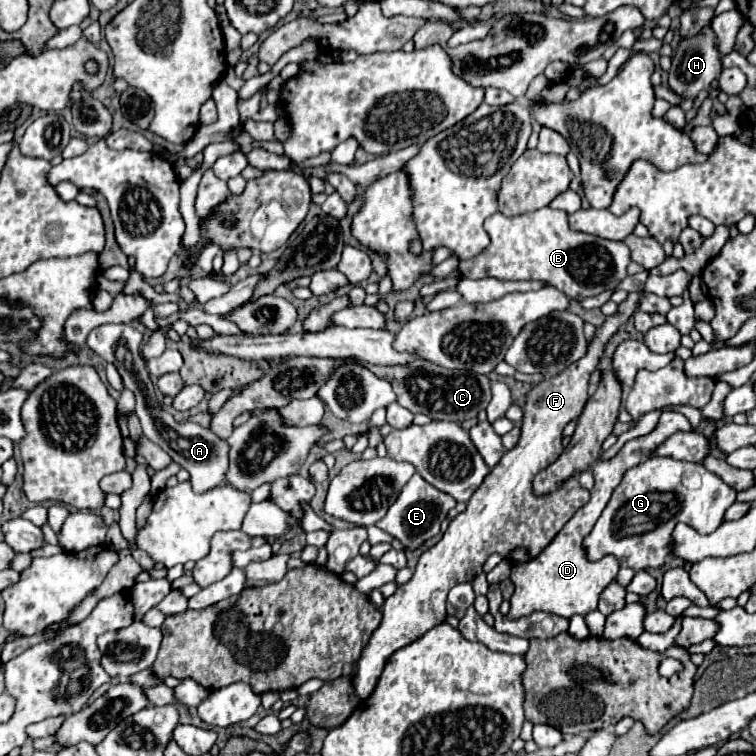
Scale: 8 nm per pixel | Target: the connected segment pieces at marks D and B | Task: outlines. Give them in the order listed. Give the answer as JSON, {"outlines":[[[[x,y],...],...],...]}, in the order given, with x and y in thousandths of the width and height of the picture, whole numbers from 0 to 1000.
{"outlines":[[[[877,545],[869,566],[861,574],[829,585],[821,593],[821,598],[813,606],[808,606],[806,611],[784,614],[782,624],[787,632],[787,643],[782,648],[779,667],[774,667],[769,675],[763,675],[763,680],[745,696],[745,701],[731,712],[731,717],[710,738],[692,743],[692,746],[679,746],[676,767],[681,772],[681,786],[676,788],[676,807],[671,812],[673,820],[687,820],[687,817],[700,815],[702,810],[710,810],[710,807],[755,817],[758,812],[774,815],[790,804],[792,786],[798,783],[800,775],[806,775],[813,767],[819,746],[816,746],[816,738],[811,738],[811,735],[800,735],[790,743],[779,743],[771,730],[771,722],[769,722],[771,712],[784,701],[790,685],[795,683],[795,675],[800,675],[800,669],[808,659],[808,651],[819,643],[824,627],[832,619],[843,616],[848,608],[853,608],[888,574],[911,571],[911,569],[914,569],[914,561],[903,548]]],[[[726,272],[687,286],[655,280],[642,291],[642,307],[647,310],[649,323],[634,339],[607,347],[604,360],[612,368],[721,370],[747,392],[769,397],[813,381],[829,365],[829,349],[835,347],[827,320],[761,307],[753,302],[750,280]]]]}

